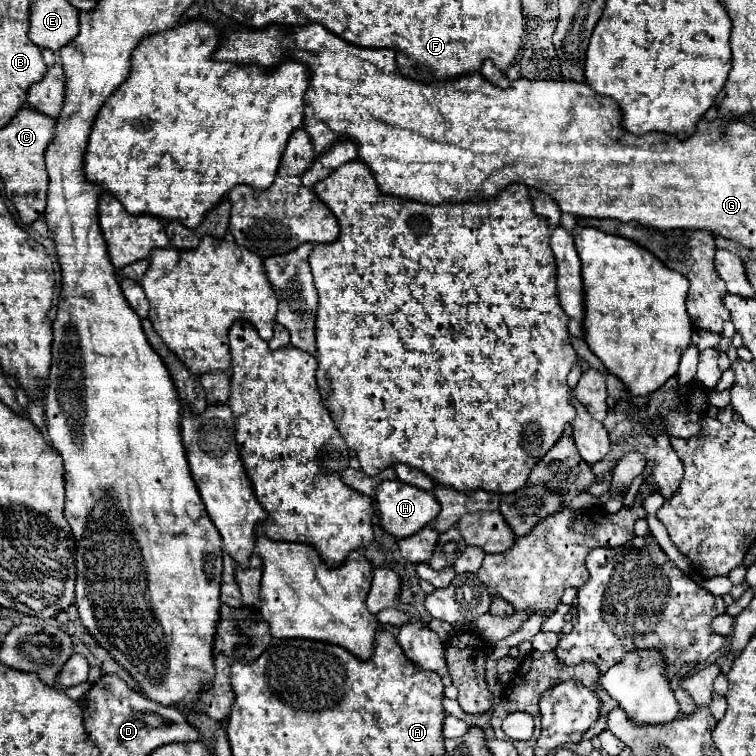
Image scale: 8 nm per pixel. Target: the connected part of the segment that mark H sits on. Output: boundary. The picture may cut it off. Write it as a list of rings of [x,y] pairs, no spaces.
[[[383,481],[377,487],[375,493],[375,501],[377,501],[377,513],[379,513],[379,523],[381,527],[393,535],[395,539],[405,539],[415,535],[417,531],[421,531],[429,521],[433,521],[439,515],[439,503],[435,499],[435,495],[431,491],[423,491],[419,487],[407,485],[403,481]]]

